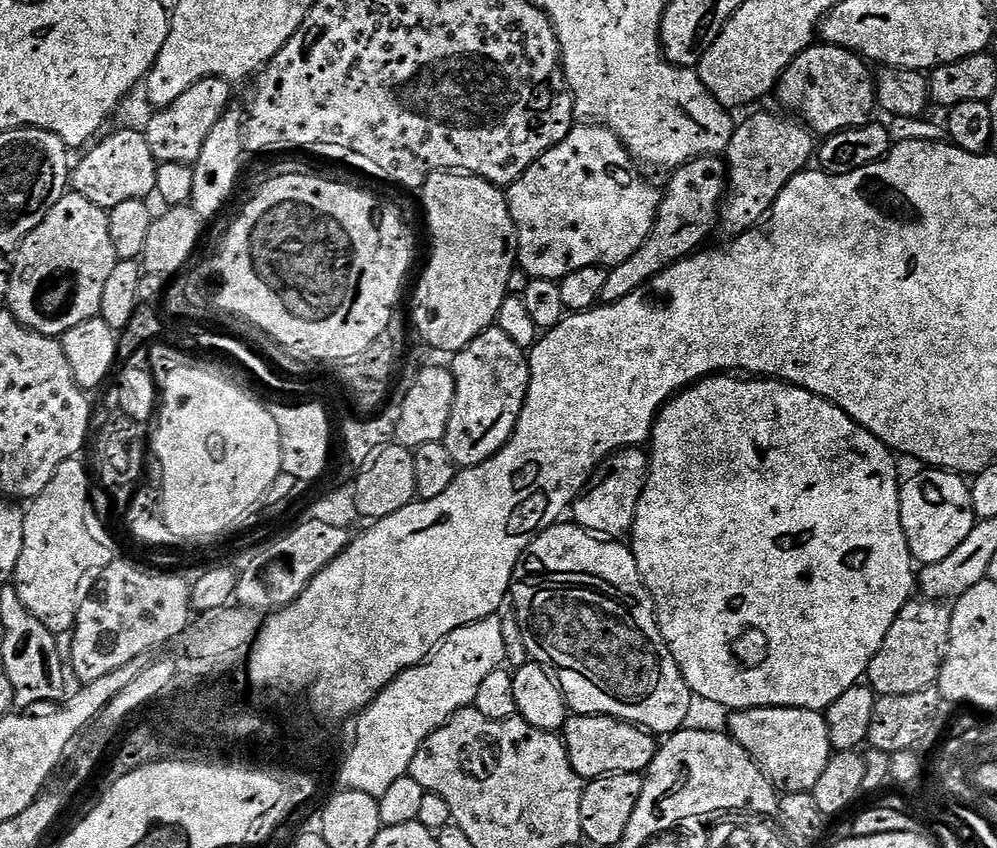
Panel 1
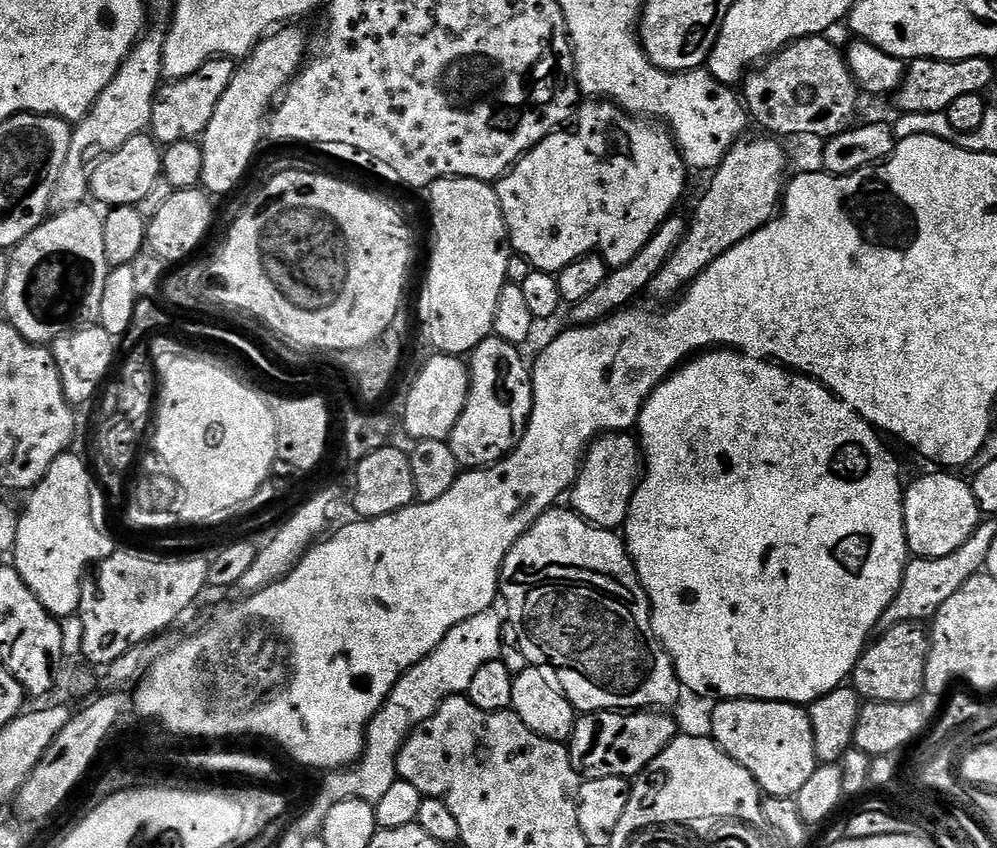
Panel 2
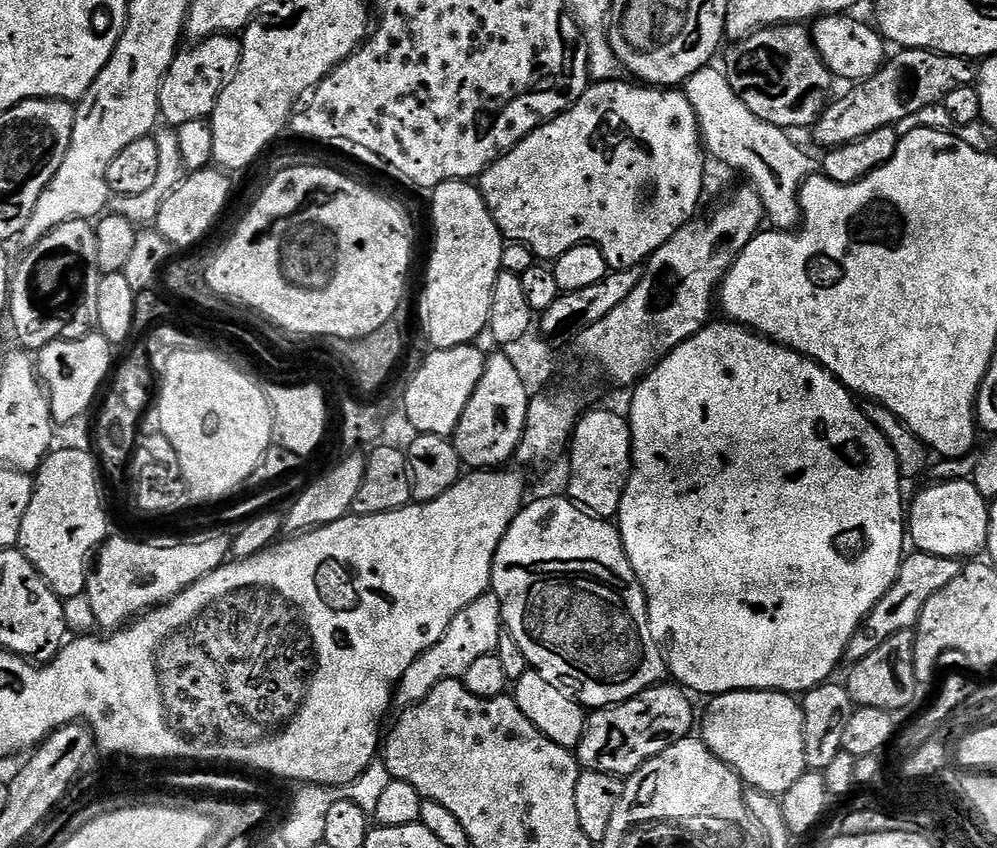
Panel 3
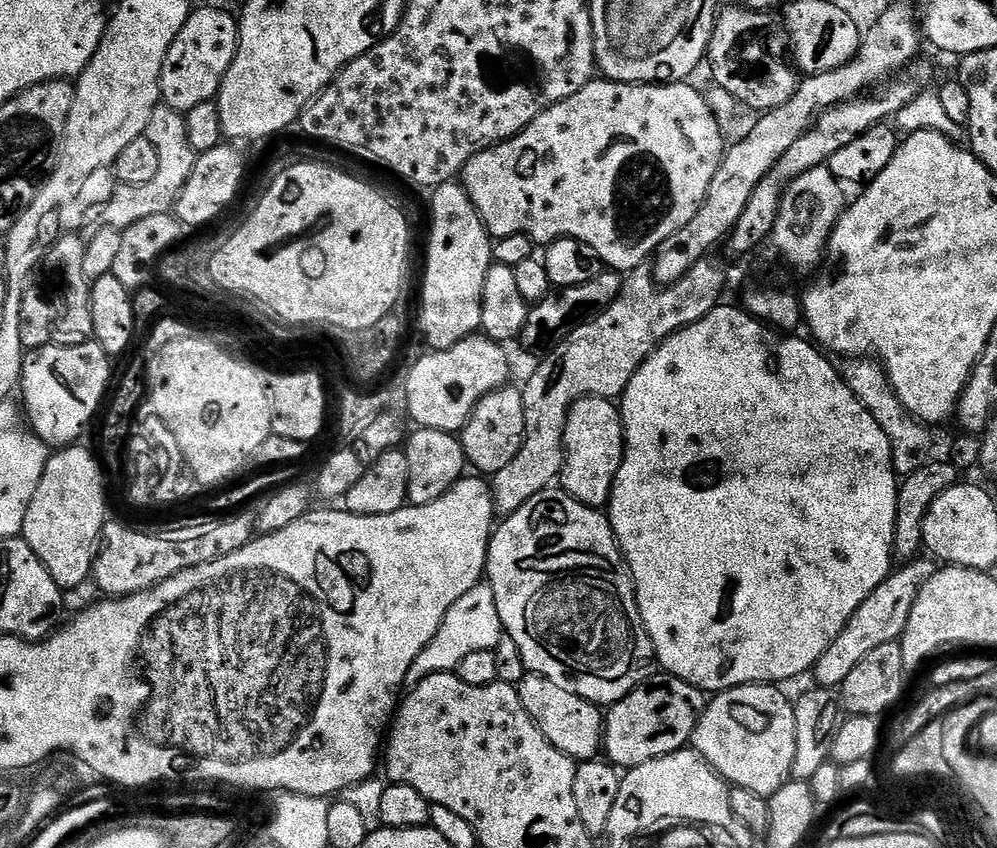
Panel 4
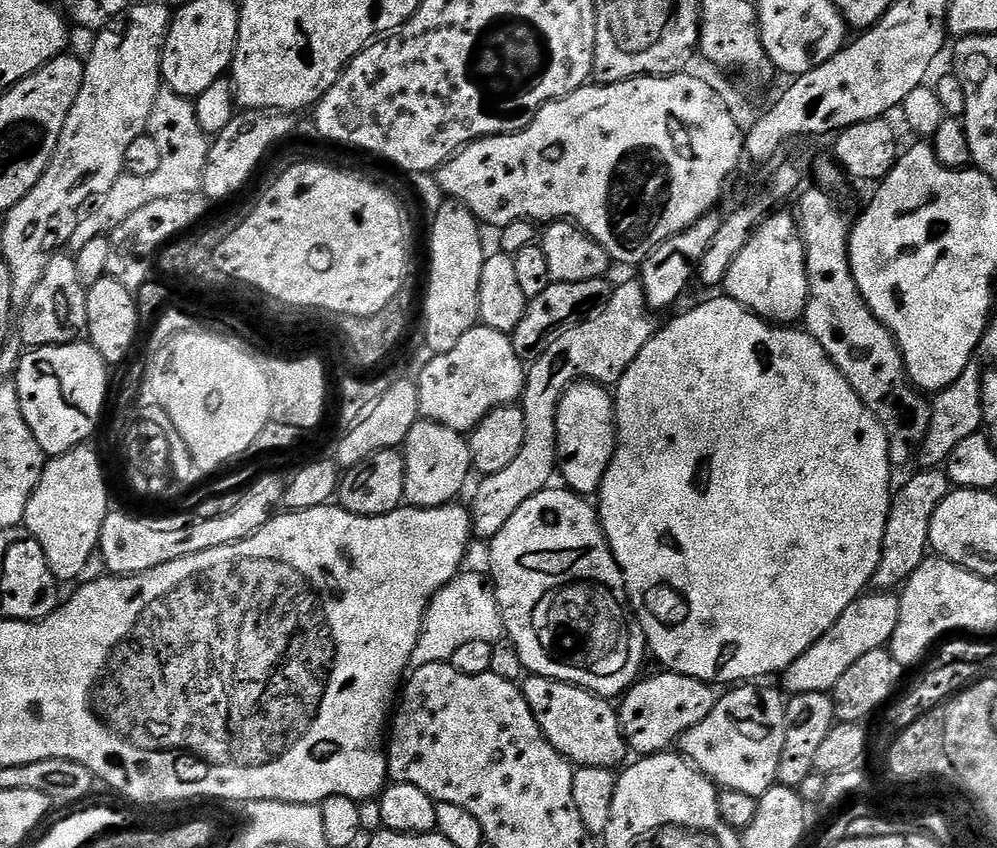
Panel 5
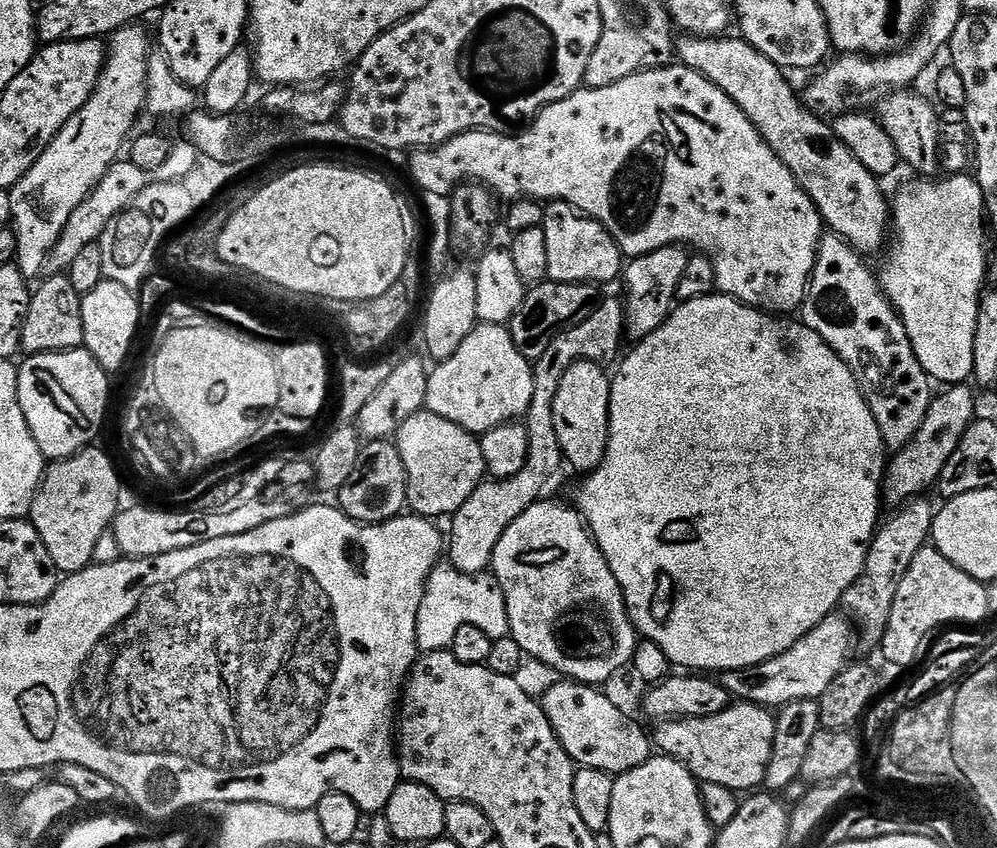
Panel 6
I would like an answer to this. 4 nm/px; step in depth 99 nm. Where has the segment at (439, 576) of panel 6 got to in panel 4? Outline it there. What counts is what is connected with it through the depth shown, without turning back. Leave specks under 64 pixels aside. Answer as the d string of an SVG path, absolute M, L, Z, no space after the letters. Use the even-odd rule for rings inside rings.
M487 582L478 583L474 590L462 594L462 598L458 598L458 602L454 602L454 606L446 610L446 618L442 618L438 634L434 634L434 638L422 650L422 654L418 654L414 662L410 662L407 683L417 684L422 682L422 678L430 678L430 674L455 672L462 658L467 658L478 650L494 650L503 635L505 630L498 618L498 606L494 602L492 585Z

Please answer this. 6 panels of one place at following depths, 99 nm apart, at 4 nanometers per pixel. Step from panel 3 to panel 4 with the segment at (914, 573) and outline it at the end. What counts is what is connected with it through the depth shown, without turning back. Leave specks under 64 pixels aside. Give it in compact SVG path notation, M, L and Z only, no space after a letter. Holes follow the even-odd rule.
M917 558L901 563L878 585L874 594L870 594L870 598L866 598L866 602L862 602L862 606L854 610L842 634L838 634L836 641L828 647L826 654L822 654L822 658L816 663L814 677L816 676L815 683L819 687L839 689L840 684L846 682L846 674L850 674L850 670L854 670L854 666L858 666L858 662L862 662L862 658L870 654L870 650L886 642L899 641L900 635L906 630L910 610L918 598L918 590L936 573L938 567L935 559L924 559Z

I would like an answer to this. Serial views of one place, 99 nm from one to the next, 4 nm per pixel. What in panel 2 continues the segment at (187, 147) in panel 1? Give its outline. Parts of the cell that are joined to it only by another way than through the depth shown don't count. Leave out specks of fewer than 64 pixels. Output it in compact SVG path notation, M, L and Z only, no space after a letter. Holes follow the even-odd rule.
M217 58L194 70L194 74L161 86L152 103L152 139L161 146L167 146L203 137L206 126L210 126L214 106L218 106L222 94L226 94L226 86L230 86L230 78L234 78L236 70L237 65L231 59Z

